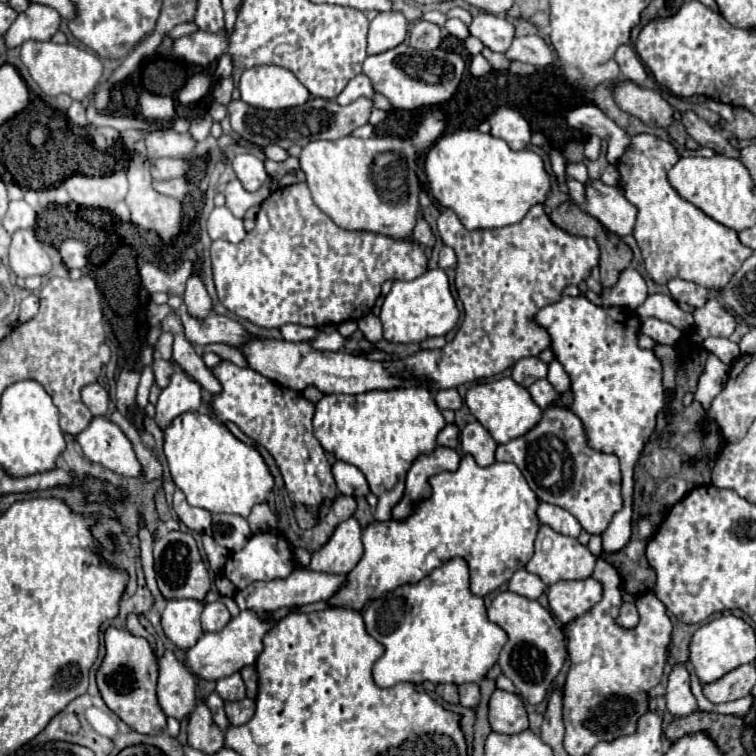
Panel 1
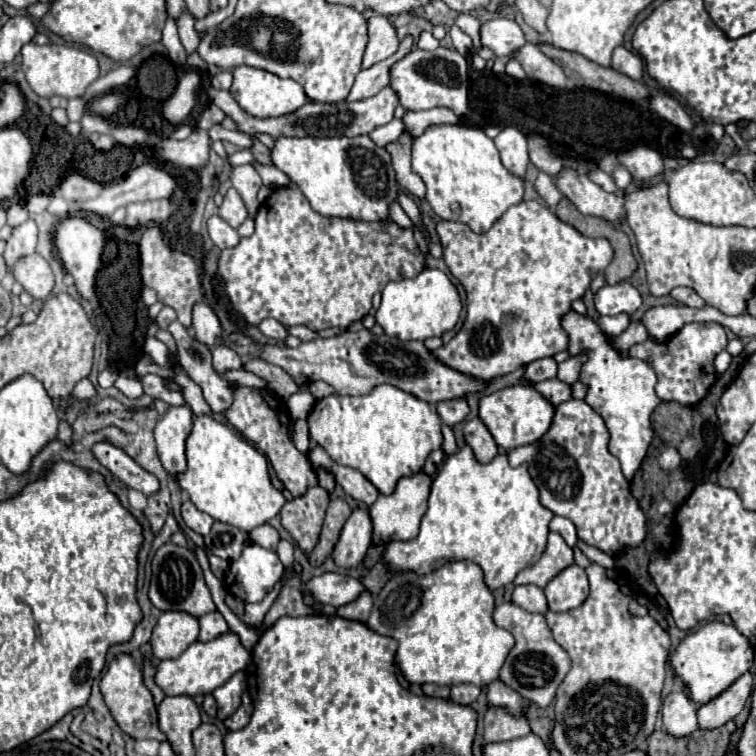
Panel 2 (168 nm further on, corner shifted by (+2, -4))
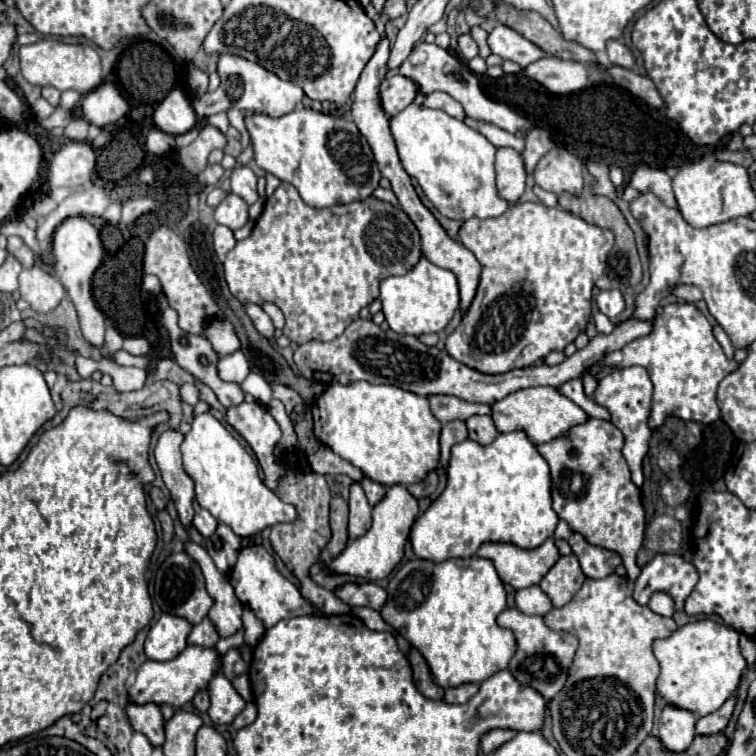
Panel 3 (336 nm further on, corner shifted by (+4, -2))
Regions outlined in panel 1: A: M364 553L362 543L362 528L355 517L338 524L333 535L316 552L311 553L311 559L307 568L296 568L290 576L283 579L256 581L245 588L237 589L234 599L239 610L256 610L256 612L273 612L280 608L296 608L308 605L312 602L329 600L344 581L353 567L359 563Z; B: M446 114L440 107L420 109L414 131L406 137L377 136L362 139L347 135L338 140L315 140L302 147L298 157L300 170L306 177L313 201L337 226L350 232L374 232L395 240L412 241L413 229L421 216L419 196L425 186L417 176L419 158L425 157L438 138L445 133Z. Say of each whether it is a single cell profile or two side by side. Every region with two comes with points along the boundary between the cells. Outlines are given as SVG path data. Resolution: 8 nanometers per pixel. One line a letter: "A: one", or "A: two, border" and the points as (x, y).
A: two, border (305, 569), (324, 571), (343, 575)
B: one

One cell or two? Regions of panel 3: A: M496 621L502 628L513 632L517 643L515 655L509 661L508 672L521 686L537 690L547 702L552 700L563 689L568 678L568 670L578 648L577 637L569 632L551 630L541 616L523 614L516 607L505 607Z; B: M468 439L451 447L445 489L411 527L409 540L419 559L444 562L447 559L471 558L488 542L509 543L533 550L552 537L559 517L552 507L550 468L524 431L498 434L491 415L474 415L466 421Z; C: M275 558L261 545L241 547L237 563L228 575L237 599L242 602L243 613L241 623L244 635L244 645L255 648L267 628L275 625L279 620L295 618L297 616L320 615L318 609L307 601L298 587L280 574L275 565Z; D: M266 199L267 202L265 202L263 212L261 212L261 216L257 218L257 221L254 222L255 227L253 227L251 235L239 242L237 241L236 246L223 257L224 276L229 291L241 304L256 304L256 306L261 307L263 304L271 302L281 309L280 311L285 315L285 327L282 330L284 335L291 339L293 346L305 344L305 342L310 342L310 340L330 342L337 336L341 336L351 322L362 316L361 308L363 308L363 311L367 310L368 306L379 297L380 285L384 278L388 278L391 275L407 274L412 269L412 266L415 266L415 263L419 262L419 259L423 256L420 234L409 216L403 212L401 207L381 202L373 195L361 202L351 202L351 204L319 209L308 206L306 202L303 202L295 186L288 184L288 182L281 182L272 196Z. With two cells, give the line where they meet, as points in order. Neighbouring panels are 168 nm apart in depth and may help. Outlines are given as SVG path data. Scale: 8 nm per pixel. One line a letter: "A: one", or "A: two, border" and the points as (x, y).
A: one
B: two, border (498, 434), (487, 445), (482, 445), (470, 438), (468, 439)
C: two, border (243, 605), (245, 604), (254, 613), (266, 629)
D: one

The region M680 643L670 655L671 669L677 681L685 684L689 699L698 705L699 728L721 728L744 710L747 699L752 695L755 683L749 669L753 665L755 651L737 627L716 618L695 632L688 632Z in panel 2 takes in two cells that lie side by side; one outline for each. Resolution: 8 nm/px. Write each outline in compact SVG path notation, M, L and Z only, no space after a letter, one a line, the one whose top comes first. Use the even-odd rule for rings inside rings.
M714 619L695 632L688 632L677 649L670 655L671 669L677 681L685 684L689 699L696 705L707 704L734 684L753 665L754 649L749 639L734 625Z
M748 671L741 675L738 680L729 686L725 692L717 698L698 705L697 720L699 728L704 730L715 730L733 721L742 710L747 699L752 695L754 689L754 676Z

